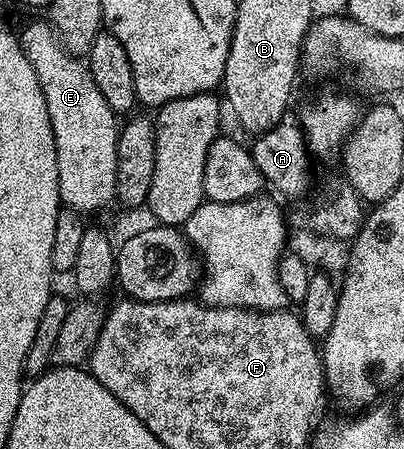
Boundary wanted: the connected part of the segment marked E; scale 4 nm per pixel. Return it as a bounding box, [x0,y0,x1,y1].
[20,20,120,215]

